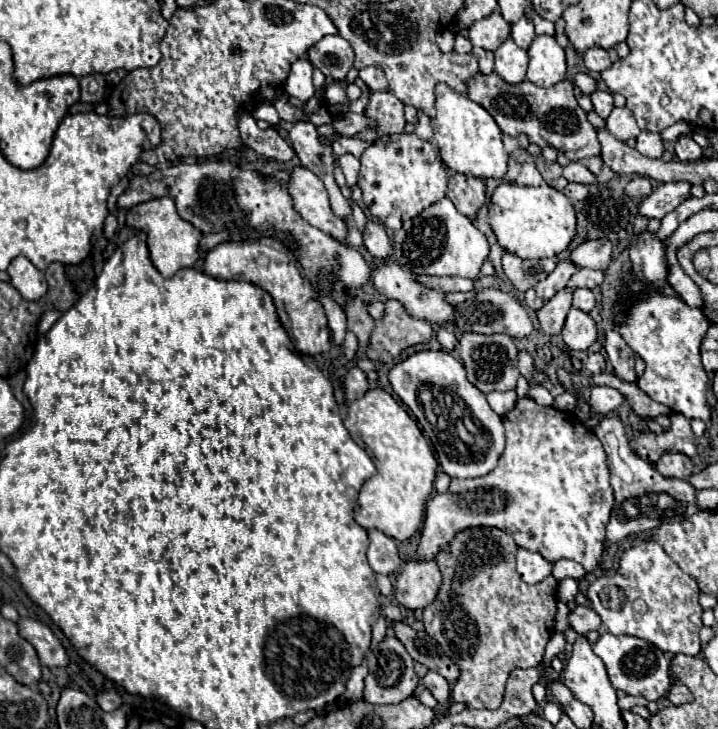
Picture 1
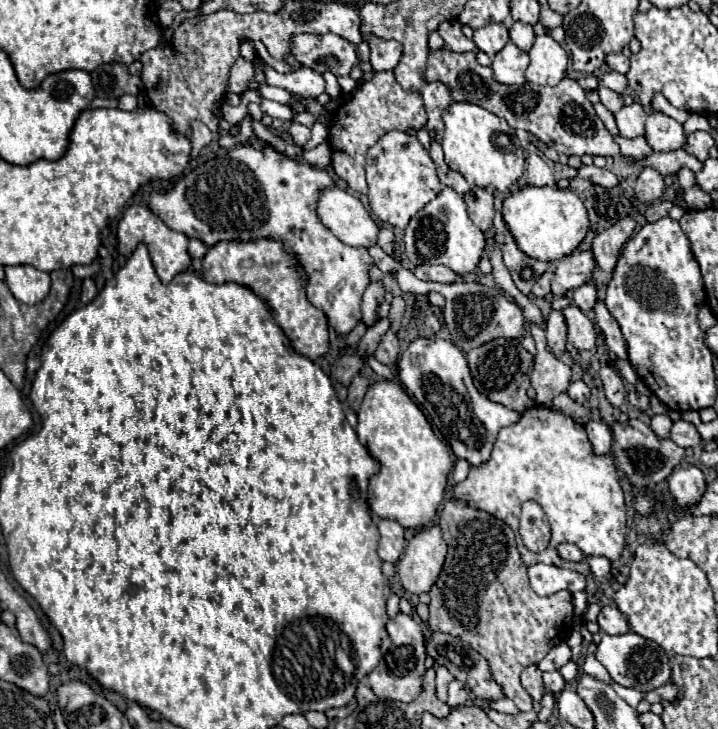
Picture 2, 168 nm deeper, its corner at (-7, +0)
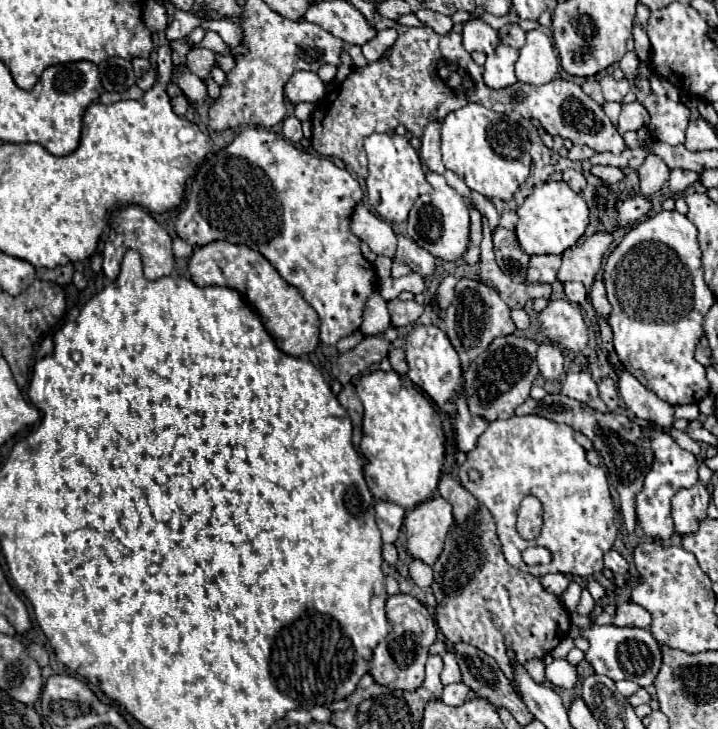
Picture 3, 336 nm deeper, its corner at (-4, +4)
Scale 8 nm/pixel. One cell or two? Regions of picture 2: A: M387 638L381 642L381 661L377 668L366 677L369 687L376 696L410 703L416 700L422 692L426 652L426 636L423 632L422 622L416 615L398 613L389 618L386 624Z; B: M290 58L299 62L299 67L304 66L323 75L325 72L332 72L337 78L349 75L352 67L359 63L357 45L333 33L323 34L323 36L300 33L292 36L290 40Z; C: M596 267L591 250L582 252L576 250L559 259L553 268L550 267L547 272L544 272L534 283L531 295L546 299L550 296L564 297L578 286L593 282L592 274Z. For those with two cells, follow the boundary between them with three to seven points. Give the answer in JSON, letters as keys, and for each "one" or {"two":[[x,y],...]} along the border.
{"A":"one","B":"one","C":{"two":[[553,267],[550,280],[551,295]]}}

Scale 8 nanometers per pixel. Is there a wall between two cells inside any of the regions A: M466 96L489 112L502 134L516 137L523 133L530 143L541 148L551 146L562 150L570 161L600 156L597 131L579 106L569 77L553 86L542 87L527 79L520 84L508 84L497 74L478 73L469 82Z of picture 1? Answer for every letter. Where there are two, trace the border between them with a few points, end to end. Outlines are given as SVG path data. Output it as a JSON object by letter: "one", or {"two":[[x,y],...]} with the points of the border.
{"A":"one"}

